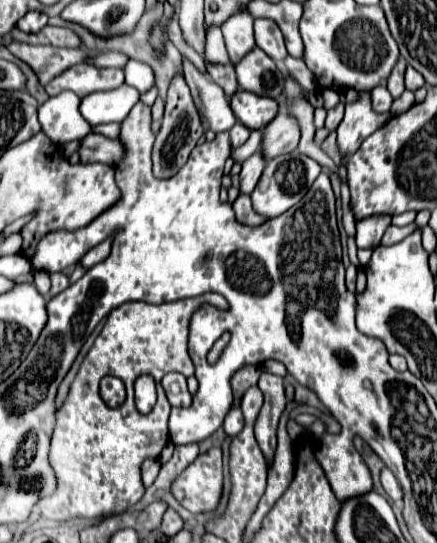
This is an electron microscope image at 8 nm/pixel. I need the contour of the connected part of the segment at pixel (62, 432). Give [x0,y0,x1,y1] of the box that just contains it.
[38,292,229,520]

